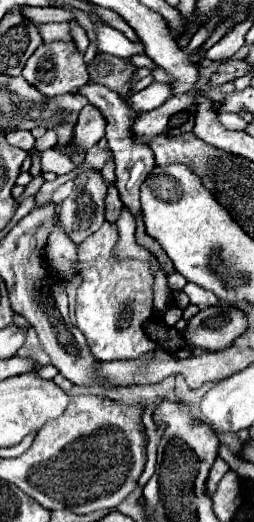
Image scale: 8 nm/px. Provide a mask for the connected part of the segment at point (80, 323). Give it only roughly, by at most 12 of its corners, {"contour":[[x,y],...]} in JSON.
{"contour":[[118,226],[78,244],[76,326],[96,360],[154,352],[154,260]]}

